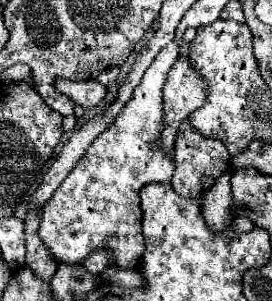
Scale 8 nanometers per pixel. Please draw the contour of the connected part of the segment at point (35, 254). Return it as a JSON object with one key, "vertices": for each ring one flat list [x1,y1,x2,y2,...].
{"vertices":[[42,210,34,214,34,218,26,218,26,264,44,280,50,280,58,268,54,258,50,258,50,252,46,246,42,246,42,238,38,238,38,220,42,216]]}

